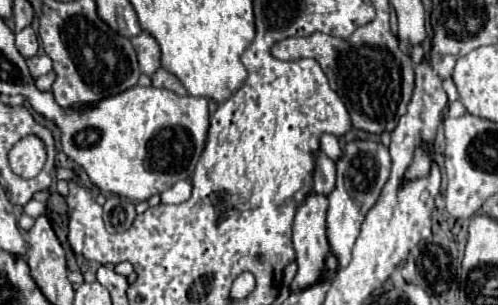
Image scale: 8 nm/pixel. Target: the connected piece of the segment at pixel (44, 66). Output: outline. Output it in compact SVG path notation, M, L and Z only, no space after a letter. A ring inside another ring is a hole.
M35 55L35 57L27 59L27 65L29 65L29 71L33 73L33 77L41 77L53 69L53 63L47 55Z

